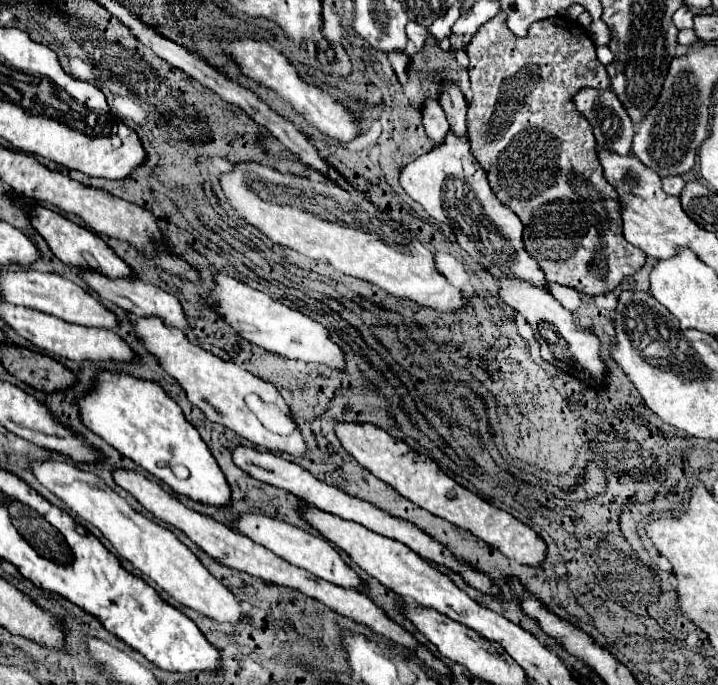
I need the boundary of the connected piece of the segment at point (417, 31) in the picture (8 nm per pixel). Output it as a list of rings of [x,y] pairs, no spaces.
[[[409,22],[409,24],[407,24],[407,36],[409,36],[409,40],[415,44],[417,50],[421,50],[423,44],[425,44],[425,40],[429,38],[427,32],[429,32],[429,30],[427,30],[425,26],[417,24],[417,22]]]

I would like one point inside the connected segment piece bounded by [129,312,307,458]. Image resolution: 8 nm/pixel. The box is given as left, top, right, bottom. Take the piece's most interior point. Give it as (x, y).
(227, 395)

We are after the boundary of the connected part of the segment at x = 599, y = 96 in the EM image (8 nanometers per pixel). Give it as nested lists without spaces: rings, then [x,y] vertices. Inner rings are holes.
[[[581,90],[575,96],[575,106],[591,122],[599,150],[611,150],[619,156],[631,152],[635,126],[613,90]]]

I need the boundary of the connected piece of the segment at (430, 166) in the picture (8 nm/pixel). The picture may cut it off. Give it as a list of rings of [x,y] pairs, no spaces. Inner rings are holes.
[[[449,132],[443,146],[433,148],[429,154],[419,156],[401,170],[399,184],[415,202],[419,202],[429,212],[429,216],[453,228],[457,244],[479,266],[507,278],[525,280],[539,288],[549,286],[545,272],[525,250],[521,220],[513,210],[507,210],[507,206],[503,206],[495,198],[487,182],[487,172],[469,152],[469,142],[463,142]]]

